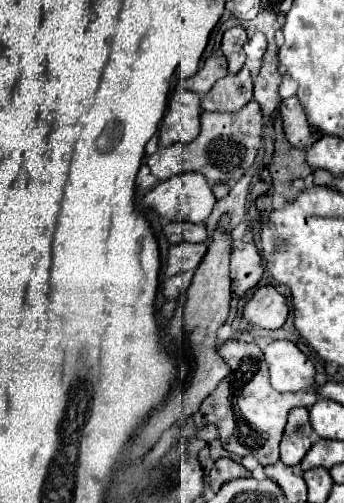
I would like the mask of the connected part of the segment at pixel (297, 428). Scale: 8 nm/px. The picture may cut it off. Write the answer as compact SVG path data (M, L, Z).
M294 407L288 413L288 423L280 443L280 461L288 465L298 465L306 451L312 447L314 431L308 419L306 407Z

